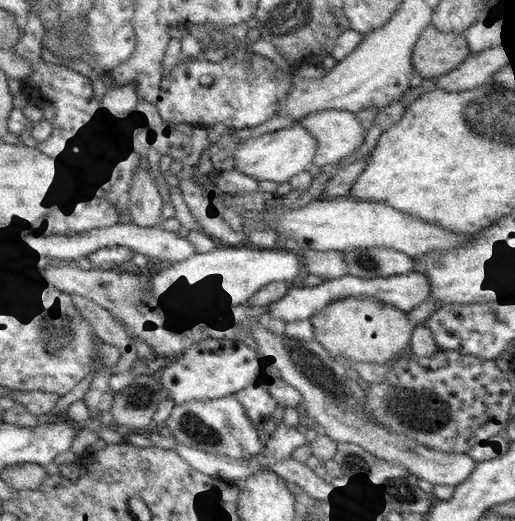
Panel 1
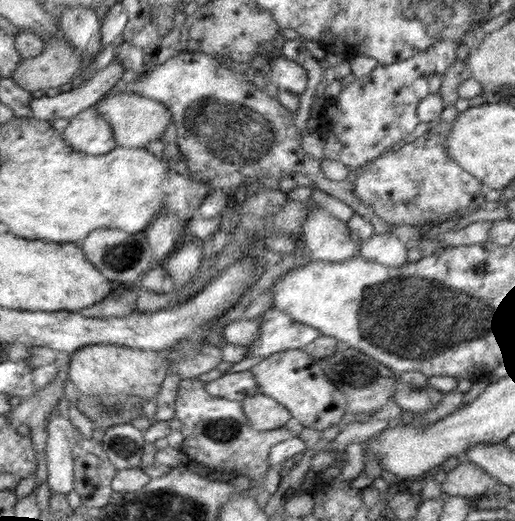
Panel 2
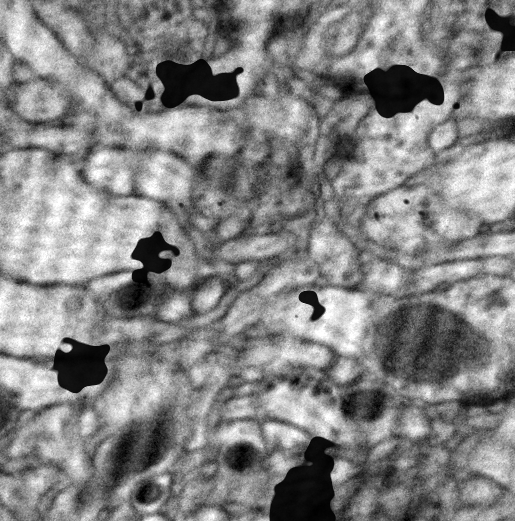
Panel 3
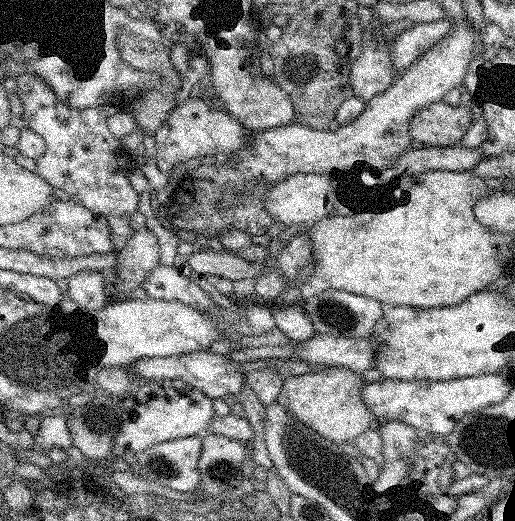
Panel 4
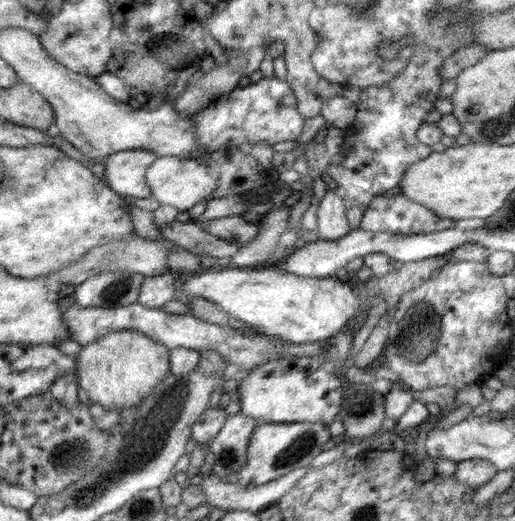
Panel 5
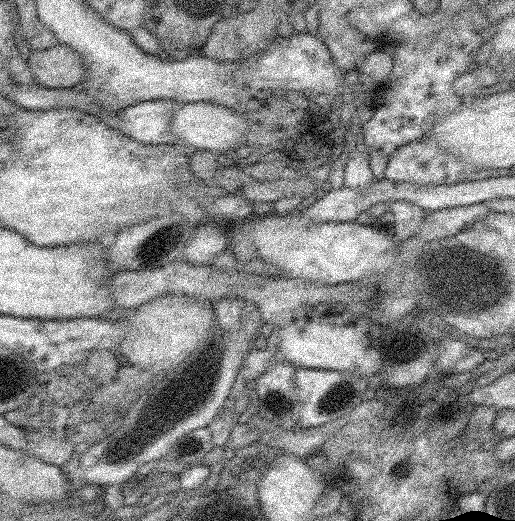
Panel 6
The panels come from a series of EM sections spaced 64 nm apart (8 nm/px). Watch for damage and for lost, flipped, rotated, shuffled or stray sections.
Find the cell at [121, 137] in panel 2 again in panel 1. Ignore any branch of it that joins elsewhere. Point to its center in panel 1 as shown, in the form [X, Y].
[276, 157]

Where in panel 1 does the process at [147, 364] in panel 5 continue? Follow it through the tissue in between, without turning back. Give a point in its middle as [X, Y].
[360, 328]

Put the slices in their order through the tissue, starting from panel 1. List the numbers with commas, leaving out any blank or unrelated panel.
1, 5, 6, 4, 3, 2

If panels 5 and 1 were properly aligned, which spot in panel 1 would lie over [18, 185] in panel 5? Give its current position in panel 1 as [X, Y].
[466, 134]

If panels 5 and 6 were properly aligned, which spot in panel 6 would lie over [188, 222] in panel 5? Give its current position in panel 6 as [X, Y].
[231, 165]

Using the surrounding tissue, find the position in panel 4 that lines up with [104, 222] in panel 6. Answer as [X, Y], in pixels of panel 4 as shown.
[391, 289]

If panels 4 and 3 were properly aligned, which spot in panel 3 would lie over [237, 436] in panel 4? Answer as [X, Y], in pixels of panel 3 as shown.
[225, 419]

